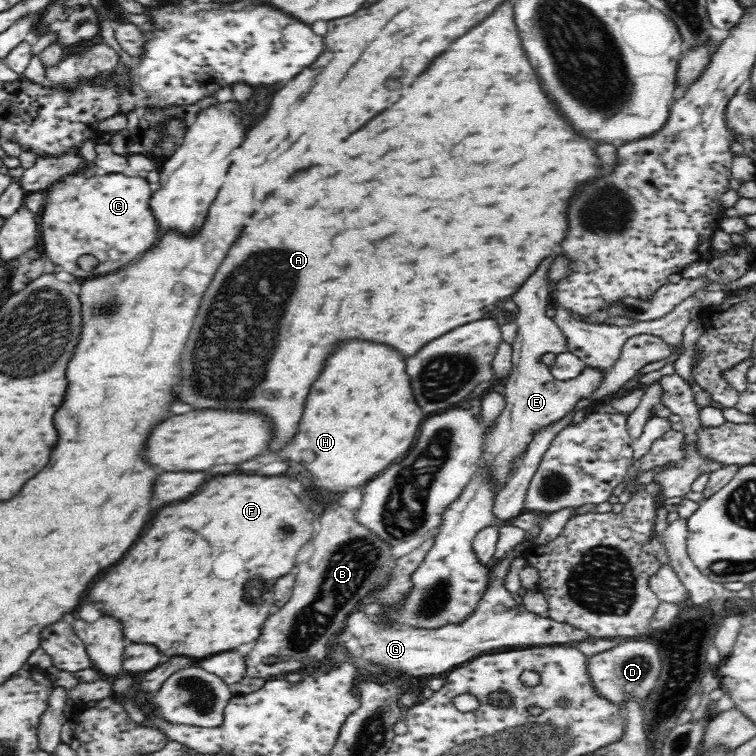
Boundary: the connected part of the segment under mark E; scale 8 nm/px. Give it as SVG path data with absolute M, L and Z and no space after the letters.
M554 256L542 260L541 266L528 278L522 288L512 298L510 306L517 313L514 322L517 324L516 340L512 342L512 370L502 382L506 406L500 414L494 428L484 434L484 454L482 460L492 465L492 475L497 480L498 490L510 478L510 462L515 454L528 446L534 437L534 430L541 426L561 420L574 411L576 404L582 400L595 399L595 392L603 385L607 372L596 366L585 366L580 374L566 380L556 379L550 372L550 366L542 361L542 356L552 352L561 353L567 350L566 337L553 318L546 315L552 307L552 287L548 280L548 270Z

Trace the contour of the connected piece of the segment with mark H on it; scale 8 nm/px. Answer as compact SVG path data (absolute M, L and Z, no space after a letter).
M340 340L334 350L326 356L320 378L310 388L302 420L298 424L296 434L286 442L280 450L282 454L262 454L258 458L242 463L242 470L260 470L270 462L294 460L302 462L308 470L316 474L316 486L322 490L332 490L334 494L342 494L350 486L360 486L386 466L396 462L408 448L414 444L418 434L418 426L424 420L424 412L414 397L410 375L406 374L406 358L394 346L370 342L370 340Z

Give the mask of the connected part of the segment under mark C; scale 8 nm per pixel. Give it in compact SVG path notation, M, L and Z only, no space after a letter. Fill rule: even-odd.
M66 175L64 180L54 183L44 192L43 249L52 258L56 270L66 270L80 278L116 270L154 246L158 238L158 222L150 198L152 188L142 176ZM82 254L92 254L98 258L98 266L92 272L78 266L78 256Z

